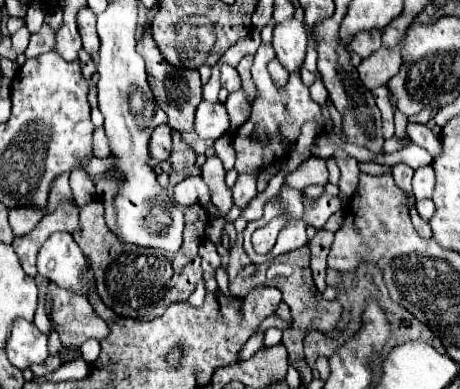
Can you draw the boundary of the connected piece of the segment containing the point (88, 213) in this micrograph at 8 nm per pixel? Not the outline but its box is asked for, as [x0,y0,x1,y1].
[74,200,210,320]

